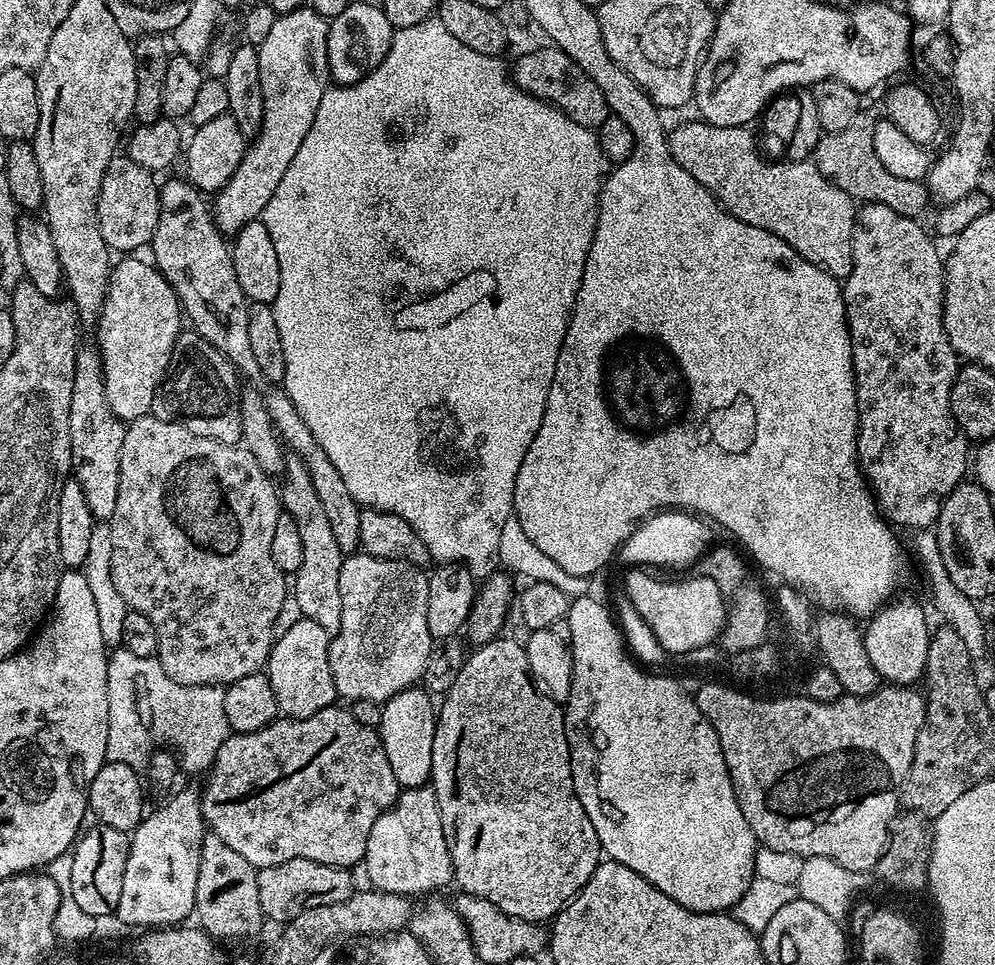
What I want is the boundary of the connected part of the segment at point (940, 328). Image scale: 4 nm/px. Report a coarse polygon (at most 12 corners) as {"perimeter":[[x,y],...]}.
{"perimeter":[[865,203],[843,281],[856,459],[928,530],[970,472],[944,266]]}

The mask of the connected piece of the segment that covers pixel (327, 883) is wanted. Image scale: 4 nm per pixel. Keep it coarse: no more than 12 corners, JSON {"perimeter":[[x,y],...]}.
{"perimeter":[[294,858],[256,873],[280,926],[351,898],[347,868]]}

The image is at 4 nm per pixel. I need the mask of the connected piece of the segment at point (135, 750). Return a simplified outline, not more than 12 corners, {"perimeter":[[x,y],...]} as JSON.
{"perimeter":[[109,655],[106,757],[171,750],[207,773],[230,734],[224,688]]}

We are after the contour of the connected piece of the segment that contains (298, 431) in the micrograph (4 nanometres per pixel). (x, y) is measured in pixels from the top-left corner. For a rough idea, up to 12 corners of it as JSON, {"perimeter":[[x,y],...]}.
{"perimeter":[[283,390],[266,410],[303,460],[338,550],[355,553],[362,508]]}

